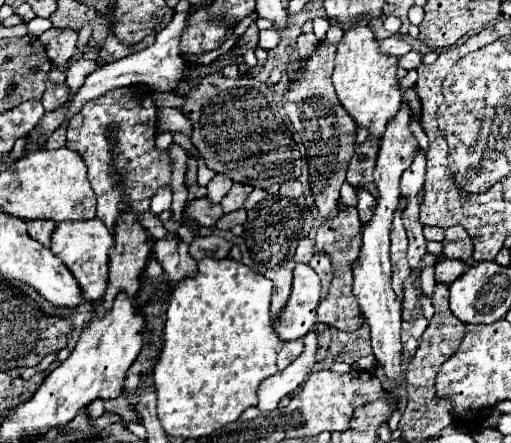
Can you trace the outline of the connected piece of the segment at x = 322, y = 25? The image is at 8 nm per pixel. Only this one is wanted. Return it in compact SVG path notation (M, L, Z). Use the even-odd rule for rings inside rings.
M317 16L317 18L313 18L313 32L315 32L315 36L317 36L319 40L325 38L329 24L331 24L331 22L329 22L327 16Z

